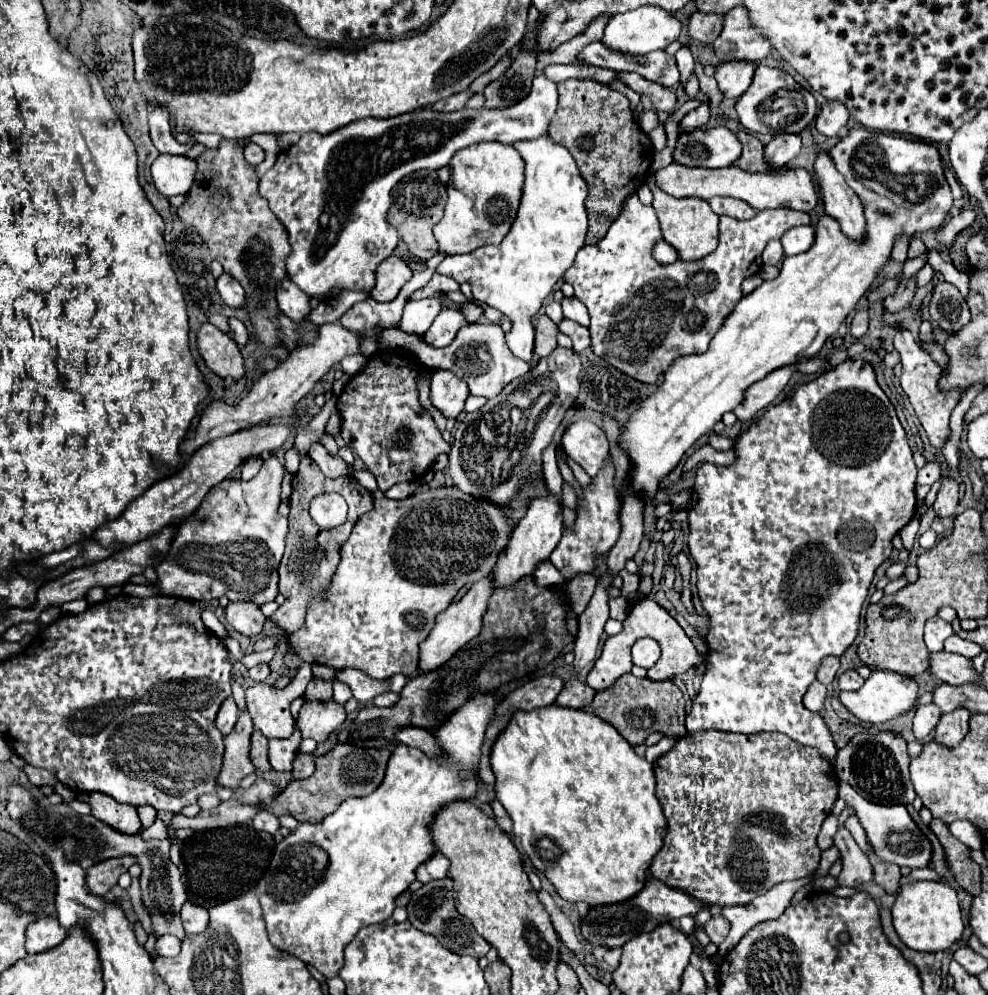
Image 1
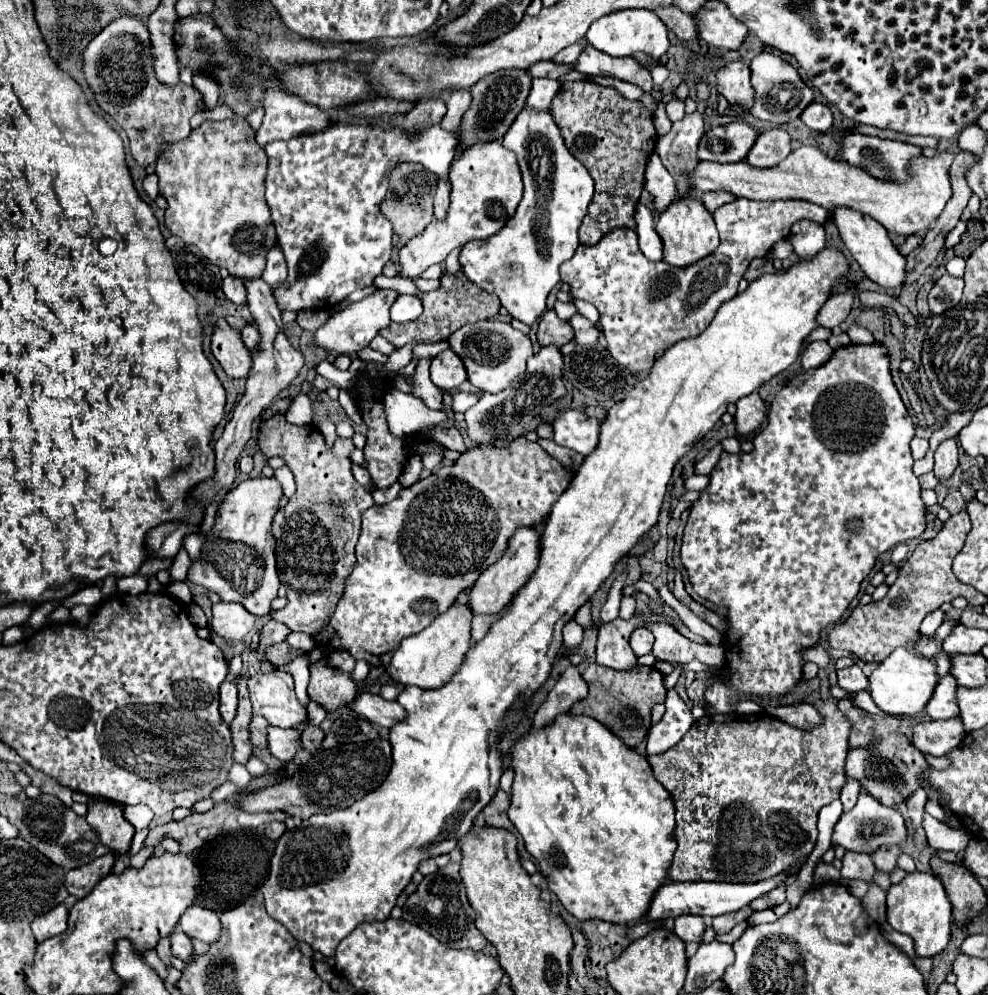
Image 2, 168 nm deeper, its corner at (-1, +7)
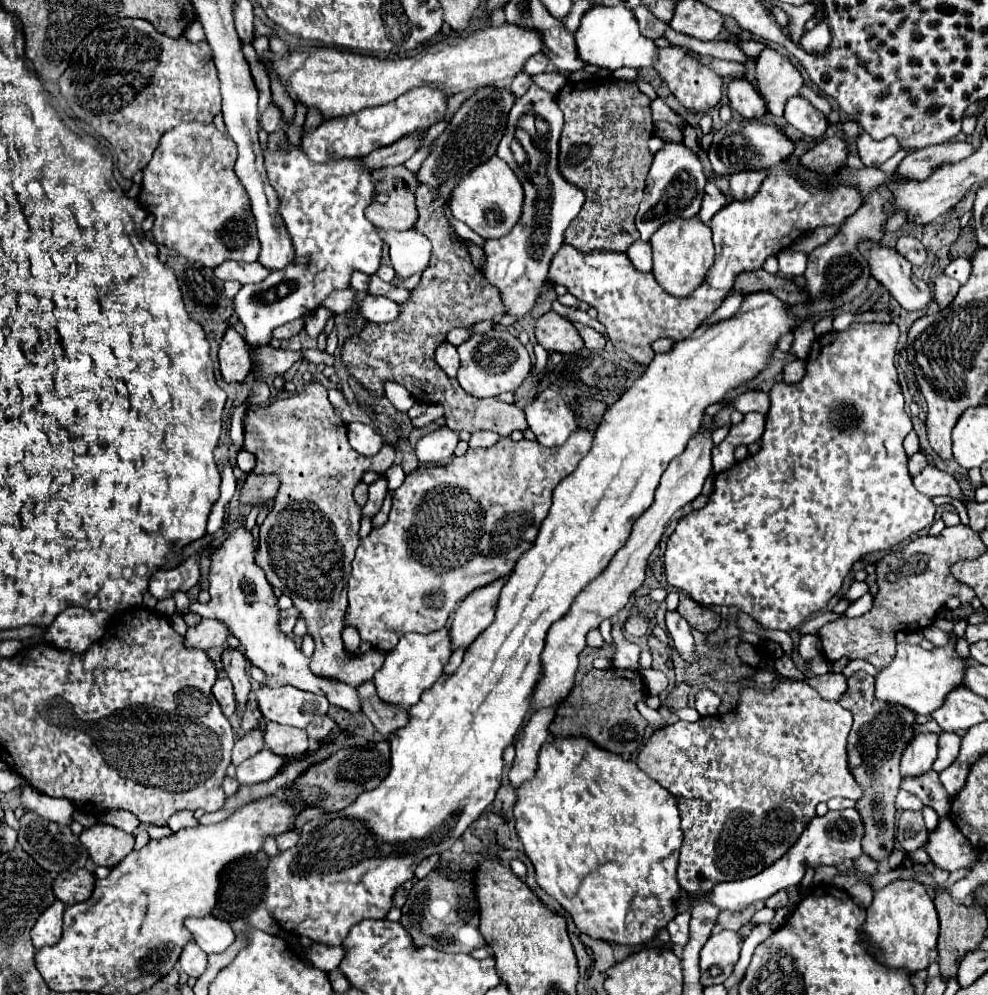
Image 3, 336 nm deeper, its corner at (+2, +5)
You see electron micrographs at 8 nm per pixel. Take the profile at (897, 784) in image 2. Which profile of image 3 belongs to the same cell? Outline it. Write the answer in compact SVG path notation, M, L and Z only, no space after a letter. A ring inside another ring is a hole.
M934 770L918 778L904 778L902 788L918 796L924 806L932 806L938 812L938 816L950 814L950 796L946 788L942 786L942 782L938 780L938 774Z

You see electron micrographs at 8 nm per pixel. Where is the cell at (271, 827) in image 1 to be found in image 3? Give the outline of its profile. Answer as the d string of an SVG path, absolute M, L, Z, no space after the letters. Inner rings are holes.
M286 832L286 834L276 836L278 850L280 850L280 852L284 852L284 850L288 850L288 848L294 848L294 846L298 844L298 838L300 838L300 834L298 834L298 832Z

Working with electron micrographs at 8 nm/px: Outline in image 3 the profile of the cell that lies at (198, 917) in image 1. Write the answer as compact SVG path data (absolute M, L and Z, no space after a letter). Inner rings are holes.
M214 916L208 918L188 918L186 928L192 932L194 942L206 952L224 952L234 942L234 932L228 922Z

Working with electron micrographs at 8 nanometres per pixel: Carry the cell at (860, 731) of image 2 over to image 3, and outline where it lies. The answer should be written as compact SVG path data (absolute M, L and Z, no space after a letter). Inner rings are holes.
M862 670L854 672L850 678L848 678L848 690L842 694L842 698L838 700L838 704L846 710L852 712L854 716L854 726L850 730L850 736L848 736L848 766L850 766L850 772L854 774L854 780L858 782L858 786L862 786L862 798L856 802L856 810L862 812L862 824L864 824L864 838L862 838L862 850L864 854L868 854L872 860L876 862L884 862L892 848L894 848L894 816L896 816L896 794L900 790L900 782L902 782L902 776L900 776L900 758L902 758L902 752L906 750L906 746L910 744L910 740L914 738L914 724L916 724L916 714L912 710L906 710L902 706L894 706L894 704L888 704L888 702L878 702L876 694L874 694L874 678Z

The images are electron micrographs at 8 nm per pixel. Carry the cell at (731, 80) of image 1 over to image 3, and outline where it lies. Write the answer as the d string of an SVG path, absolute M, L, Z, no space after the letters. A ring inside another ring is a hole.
M744 78L732 80L726 88L726 94L728 94L730 106L744 118L762 118L766 114L764 98L756 92L756 88L748 80Z

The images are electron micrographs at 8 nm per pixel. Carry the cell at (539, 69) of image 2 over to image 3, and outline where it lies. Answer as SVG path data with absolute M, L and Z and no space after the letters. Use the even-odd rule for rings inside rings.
M520 72L520 76L516 76L512 80L512 84L510 84L510 92L514 92L514 98L518 98L518 96L522 96L530 88L530 84L532 84L530 76L524 74L524 72Z

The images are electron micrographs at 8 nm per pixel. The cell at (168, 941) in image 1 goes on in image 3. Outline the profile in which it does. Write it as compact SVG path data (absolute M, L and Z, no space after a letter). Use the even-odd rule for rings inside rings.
M190 942L184 950L182 950L182 956L180 956L180 968L192 976L192 978L198 978L204 970L206 970L206 954L202 950L198 950L198 944L196 942Z

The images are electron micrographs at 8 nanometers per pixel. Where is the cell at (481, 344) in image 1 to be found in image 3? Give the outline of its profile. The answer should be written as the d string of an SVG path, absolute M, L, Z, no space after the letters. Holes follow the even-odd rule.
M492 328L484 334L474 334L466 344L458 346L458 354L460 370L456 374L456 380L474 398L490 398L510 390L514 392L518 386L522 386L532 368L528 350L522 346L522 342L510 332L498 328Z

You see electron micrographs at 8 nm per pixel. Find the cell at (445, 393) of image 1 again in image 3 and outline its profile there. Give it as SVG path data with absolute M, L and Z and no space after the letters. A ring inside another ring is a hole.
M442 342L436 350L436 362L450 378L454 378L456 372L458 372L458 366L460 366L456 346L452 346L450 342Z

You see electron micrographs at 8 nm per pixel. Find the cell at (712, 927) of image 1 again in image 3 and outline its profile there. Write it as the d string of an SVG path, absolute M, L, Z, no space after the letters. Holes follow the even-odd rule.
M754 902L752 906L748 906L746 910L740 910L738 914L734 914L734 912L730 912L730 910L724 910L724 912L720 914L720 918L718 918L718 926L736 932L736 930L740 930L744 924L748 924L750 918L752 918L760 908L764 908L764 902Z

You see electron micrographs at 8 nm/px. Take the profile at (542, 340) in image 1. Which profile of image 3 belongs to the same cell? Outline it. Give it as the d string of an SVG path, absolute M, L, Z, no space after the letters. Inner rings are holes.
M552 310L536 322L536 340L544 350L560 354L574 354L584 346L574 324Z

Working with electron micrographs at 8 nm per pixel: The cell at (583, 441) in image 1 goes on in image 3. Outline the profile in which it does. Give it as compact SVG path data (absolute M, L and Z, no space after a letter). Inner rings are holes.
M552 388L540 390L532 402L524 406L524 414L536 440L548 448L564 444L566 438L578 428L574 412Z

